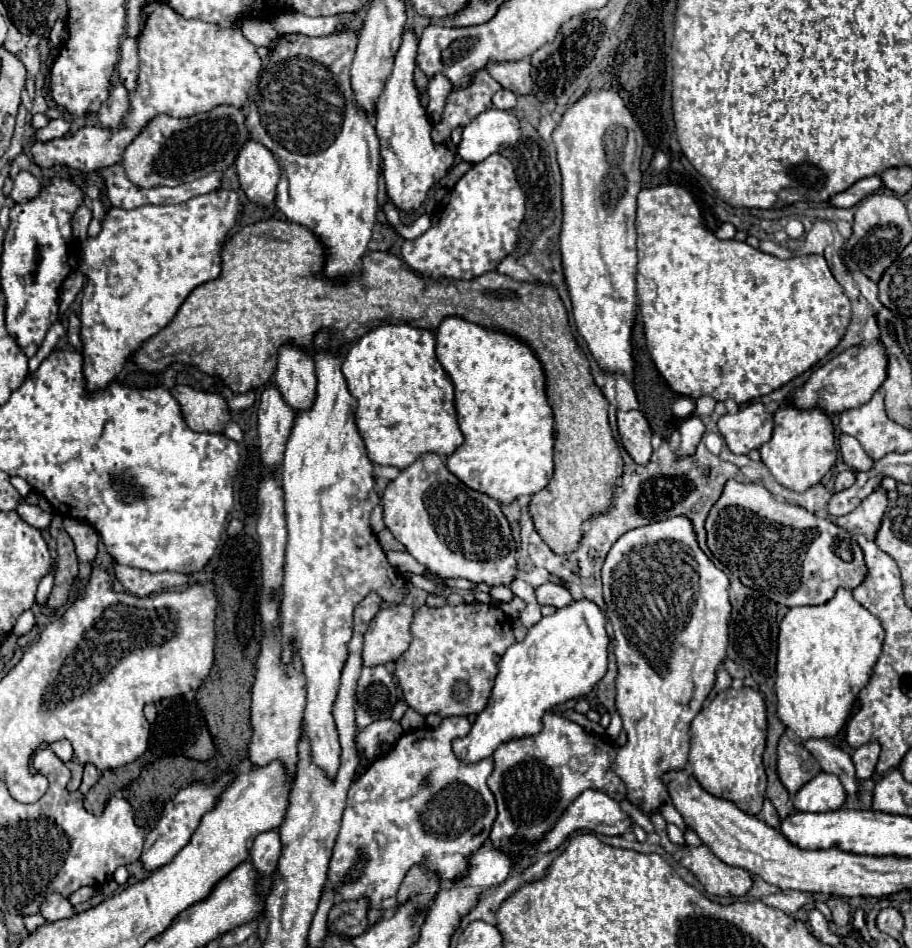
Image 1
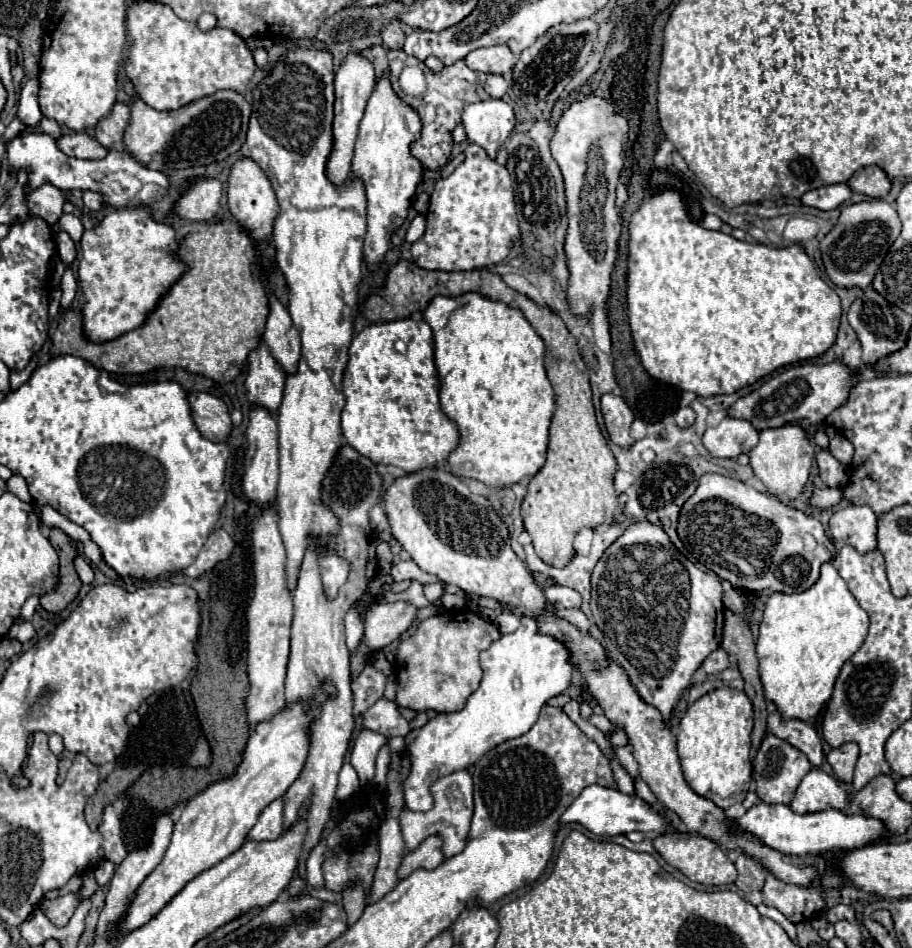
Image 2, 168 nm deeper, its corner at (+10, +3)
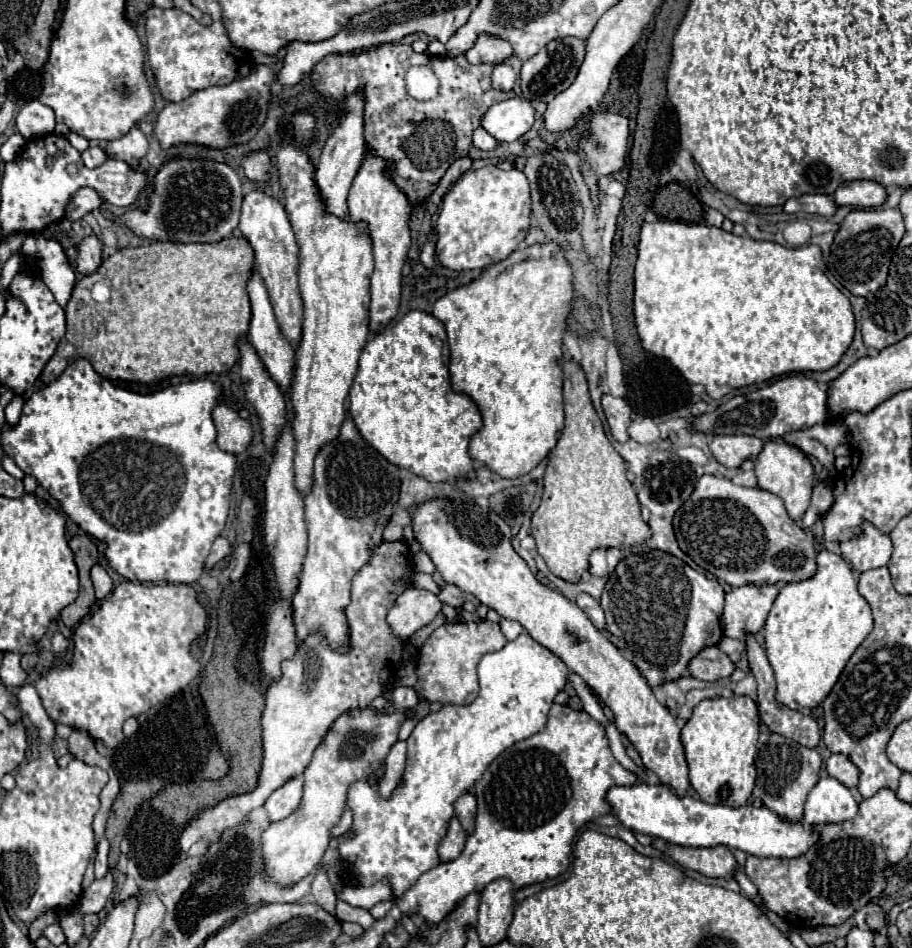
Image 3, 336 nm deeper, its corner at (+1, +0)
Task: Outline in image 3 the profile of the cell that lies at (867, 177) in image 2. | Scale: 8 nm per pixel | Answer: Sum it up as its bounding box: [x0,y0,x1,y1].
[833,181,887,207]

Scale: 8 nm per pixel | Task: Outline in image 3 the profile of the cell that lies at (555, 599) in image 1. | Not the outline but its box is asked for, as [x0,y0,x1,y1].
[575,593,605,629]

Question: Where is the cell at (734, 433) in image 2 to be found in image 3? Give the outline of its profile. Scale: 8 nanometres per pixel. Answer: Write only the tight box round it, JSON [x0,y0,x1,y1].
[709,435,763,467]

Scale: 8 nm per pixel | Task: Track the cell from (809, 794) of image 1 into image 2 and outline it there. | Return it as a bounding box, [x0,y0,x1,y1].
[790,768,846,814]

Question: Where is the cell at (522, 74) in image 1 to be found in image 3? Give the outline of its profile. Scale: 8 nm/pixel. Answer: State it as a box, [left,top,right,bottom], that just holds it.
[465,35,513,65]

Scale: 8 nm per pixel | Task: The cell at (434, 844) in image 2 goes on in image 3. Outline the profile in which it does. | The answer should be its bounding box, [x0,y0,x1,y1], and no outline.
[437,817,467,863]

